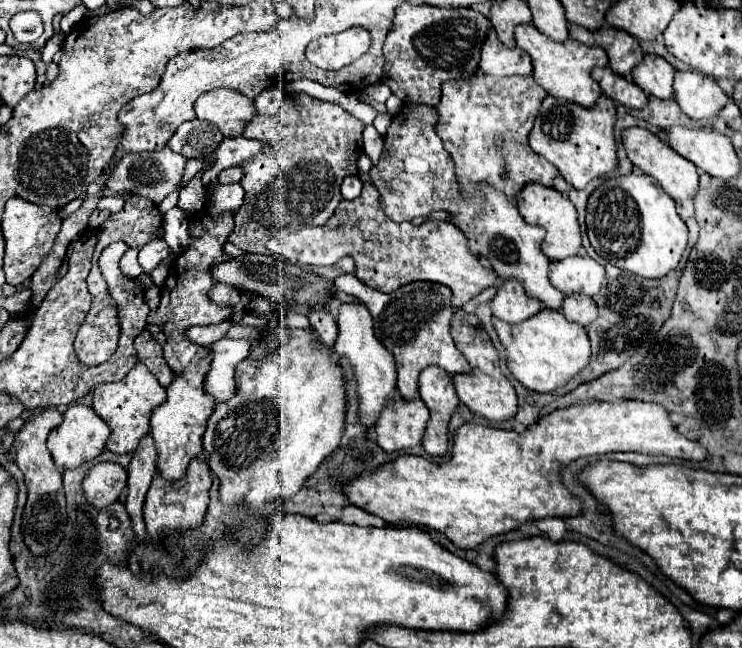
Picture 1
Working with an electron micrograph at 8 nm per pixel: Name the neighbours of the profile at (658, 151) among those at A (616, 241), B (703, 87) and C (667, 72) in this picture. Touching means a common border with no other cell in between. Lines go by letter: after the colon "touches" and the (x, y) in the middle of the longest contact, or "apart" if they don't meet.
A: touches (656, 182)
B: apart
C: apart

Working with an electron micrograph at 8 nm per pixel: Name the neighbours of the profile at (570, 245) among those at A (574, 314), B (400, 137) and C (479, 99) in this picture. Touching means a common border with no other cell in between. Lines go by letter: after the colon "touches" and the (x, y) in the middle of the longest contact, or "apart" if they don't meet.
A: apart
B: touches (535, 225)
C: touches (529, 182)

